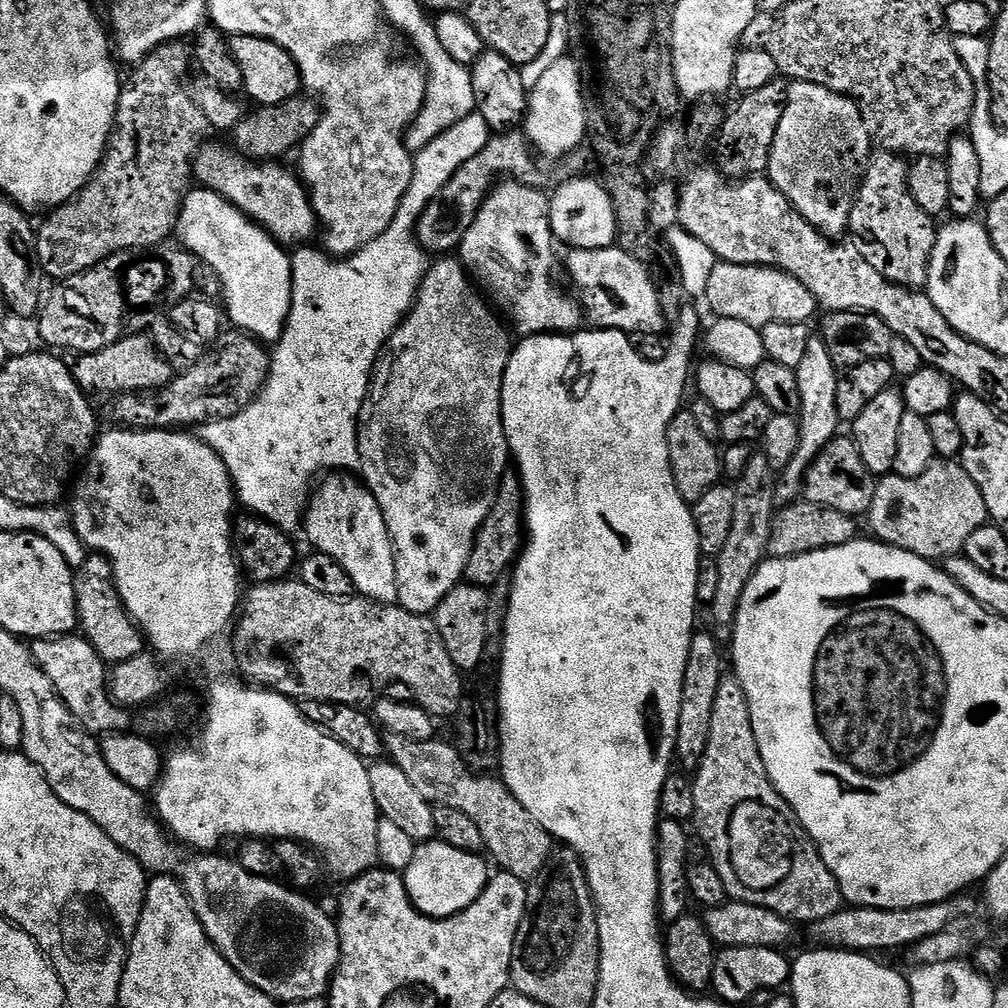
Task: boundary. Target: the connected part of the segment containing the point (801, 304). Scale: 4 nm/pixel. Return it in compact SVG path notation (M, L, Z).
M717 262L710 274L706 303L717 312L715 315L719 319L746 322L750 326L759 329L766 327L770 322L798 322L799 324L808 324L811 321L811 316L815 312L818 312L818 305L814 294L810 294L810 290L806 290L806 286L802 286L802 282L798 282L798 278L781 272L779 268L759 268L758 266L750 266L749 264Z

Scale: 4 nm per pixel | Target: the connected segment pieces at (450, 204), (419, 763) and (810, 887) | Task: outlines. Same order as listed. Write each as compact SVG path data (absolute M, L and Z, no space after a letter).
M513 130L493 135L481 152L470 158L450 178L450 182L447 182L445 188L429 202L423 214L417 218L415 234L421 248L428 254L448 254L451 253L448 252L451 248L452 251L459 249L466 230L470 230L482 202L497 181L507 178L517 180L519 184L543 185L544 172L540 169L539 162L541 163L537 153L528 143L528 137L523 131Z
M393 732L384 736L387 759L396 764L399 770L402 770L403 774L410 778L411 785L418 790L419 794L422 794L422 797L428 800L428 803L450 810L462 810L462 814L474 818L474 822L478 822L480 838L486 852L488 848L489 853L487 852L487 855L493 861L496 859L503 871L514 874L525 882L531 880L536 875L536 871L548 863L548 857L554 851L554 838L529 814L526 806L522 806L522 802L518 802L518 798L514 798L514 794L505 786L503 779L496 777L495 780L495 775L473 772L460 756L460 751L451 743L436 743L435 739L426 742L414 742L410 738L402 738Z
M725 675L718 686L718 696L714 698L714 708L710 713L710 738L694 769L692 793L692 820L696 824L696 832L704 843L702 848L706 858L714 866L714 870L718 870L718 878L722 878L722 886L729 897L745 900L748 904L762 906L766 910L774 910L774 914L797 925L811 926L817 920L840 911L842 897L838 882L834 874L830 874L816 845L808 839L804 827L798 822L792 824L792 861L790 872L782 882L778 882L772 889L747 889L734 872L730 860L730 820L738 806L745 805L746 802L761 803L778 816L789 821L793 819L792 807L776 792L762 762L762 754L758 750L758 742L754 738L750 722L750 706L735 675Z

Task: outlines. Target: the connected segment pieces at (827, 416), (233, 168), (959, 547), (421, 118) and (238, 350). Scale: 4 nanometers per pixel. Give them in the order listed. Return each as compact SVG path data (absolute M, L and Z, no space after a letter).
M813 338L806 346L806 358L796 368L798 378L798 394L802 394L802 406L798 423L800 437L798 450L794 450L794 458L790 458L788 465L782 469L778 476L776 486L776 499L780 502L792 502L801 495L804 487L804 475L814 458L832 441L841 431L842 421L838 414L838 382L840 381L836 363L830 358L830 350L826 350L826 342Z
M201 143L200 151L197 152L194 161L194 176L203 187L210 188L222 198L226 198L233 204L243 216L248 217L260 225L273 240L281 245L300 246L318 232L316 212L312 208L312 201L308 199L308 189L304 187L299 175L288 168L283 168L280 162L257 162L249 160L247 156L240 155L235 147L223 148L220 144Z
M943 458L937 459L925 472L918 474L918 478L907 480L895 474L881 475L876 482L874 502L866 514L867 520L872 527L871 535L881 544L893 544L895 548L912 552L923 560L933 562L963 553L966 538L970 538L974 530L989 523L986 498L982 498L982 490L974 486L974 478L966 474L963 464Z
M434 26L429 27L428 32L422 33L421 36L418 33L416 28L408 28L404 32L405 36L410 37L419 54L417 57L425 69L425 75L428 77L427 94L423 107L413 120L413 127L405 132L405 144L412 152L424 149L446 129L450 129L460 120L475 113L476 109L471 71L465 65L455 62L454 58L443 49Z
M228 330L201 355L197 364L190 366L190 370L173 375L165 388L156 388L153 392L122 392L113 395L104 412L112 423L109 425L123 426L128 430L180 430L188 426L184 424L203 426L210 420L229 420L255 400L266 382L269 367L270 352L261 341L239 330Z

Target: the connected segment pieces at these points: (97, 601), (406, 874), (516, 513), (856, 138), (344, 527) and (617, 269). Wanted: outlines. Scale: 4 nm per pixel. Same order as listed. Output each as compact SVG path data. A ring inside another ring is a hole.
M92 554L85 558L82 566L75 569L72 585L79 631L90 642L90 646L94 646L105 665L121 664L126 662L126 658L134 658L139 652L145 651L146 637L132 623L131 616L121 604L112 578L112 565L105 556Z
M439 838L417 843L408 868L402 872L412 905L422 915L433 916L436 920L466 910L488 884L490 871L487 863L489 861L483 855L458 850Z
M508 470L496 488L490 514L486 514L484 525L476 531L468 565L464 571L464 580L470 584L477 584L480 588L491 588L494 582L498 582L502 573L513 567L522 548L522 533L525 528L524 485L515 471Z
M796 82L788 89L788 101L783 109L778 130L774 134L774 146L770 150L770 162L766 173L768 179L813 224L820 226L832 220L834 227L847 229L852 204L856 201L856 191L864 179L868 158L874 151L872 139L866 130L866 122L858 106L848 96L838 94L826 86Z
M337 470L325 475L315 485L306 505L302 532L308 535L309 542L313 544L311 547L315 551L334 558L334 562L338 562L338 566L342 566L342 570L350 574L353 589L364 599L374 600L378 604L394 604L398 601L398 570L396 569L396 552L392 549L392 539L388 533L386 518L368 485L357 479L355 475L353 476Z
M618 246L593 248L591 252L587 248L577 248L569 253L566 272L568 268L569 274L580 287L579 295L586 309L586 320L593 324L589 324L593 329L615 328L617 332L631 333L632 324L640 324L644 332L660 332L663 328L665 331L666 317L658 290L642 262ZM587 256L592 257L587 260Z

